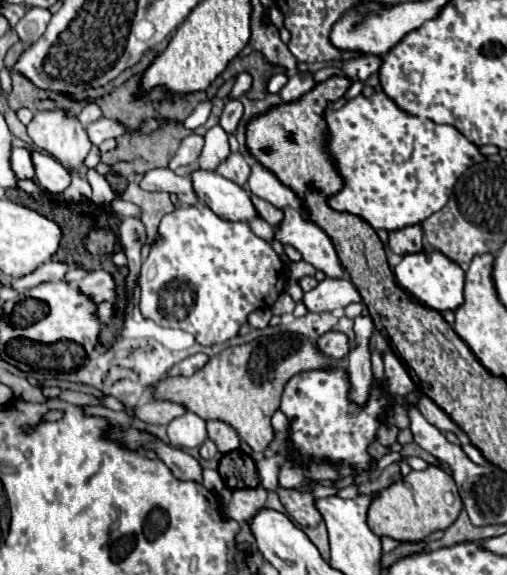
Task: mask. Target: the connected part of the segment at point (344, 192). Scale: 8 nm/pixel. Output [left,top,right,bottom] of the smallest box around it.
[324,92,484,230]

